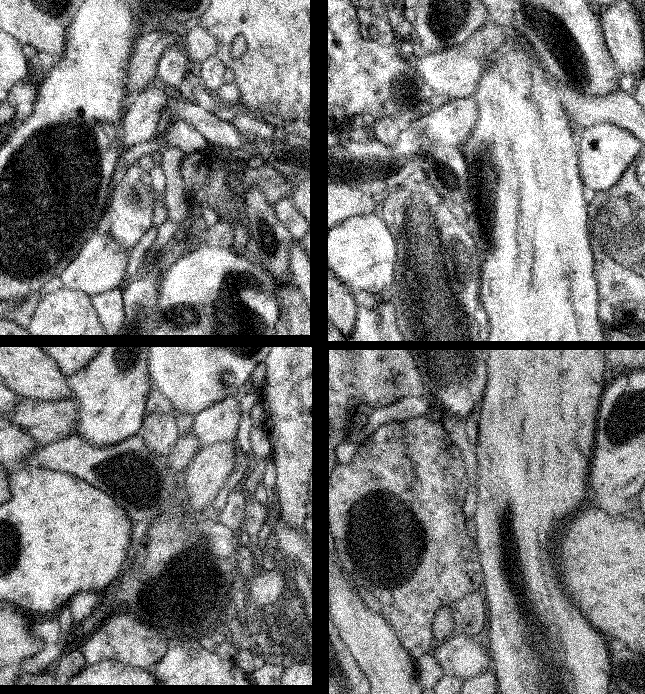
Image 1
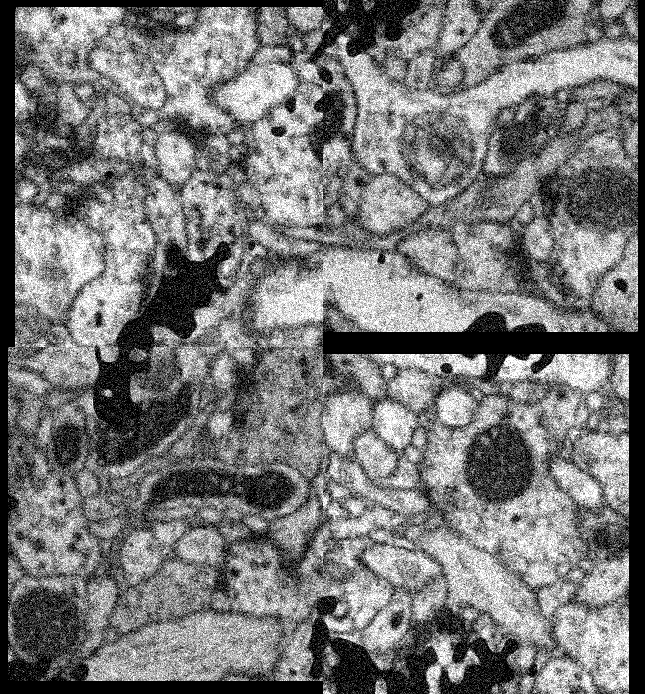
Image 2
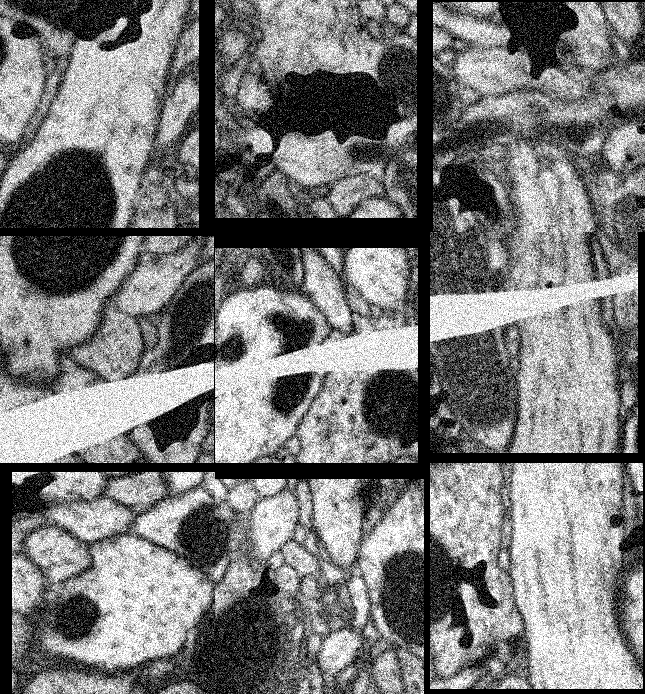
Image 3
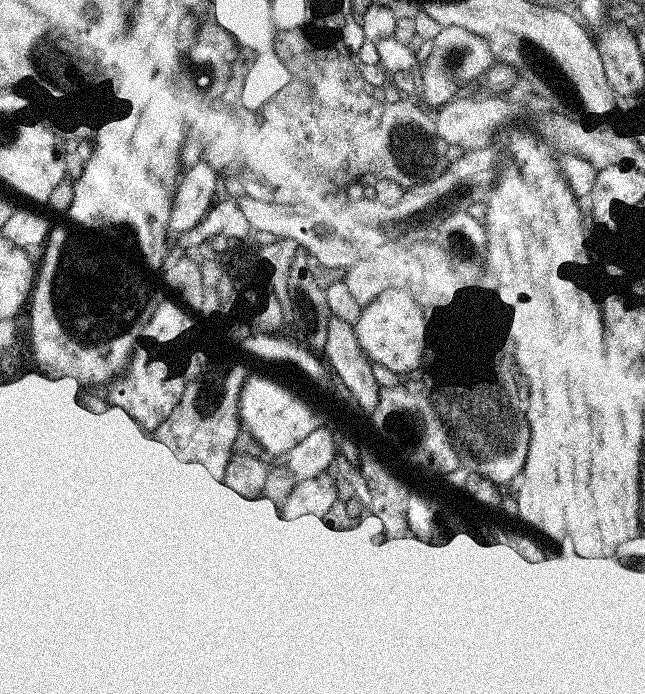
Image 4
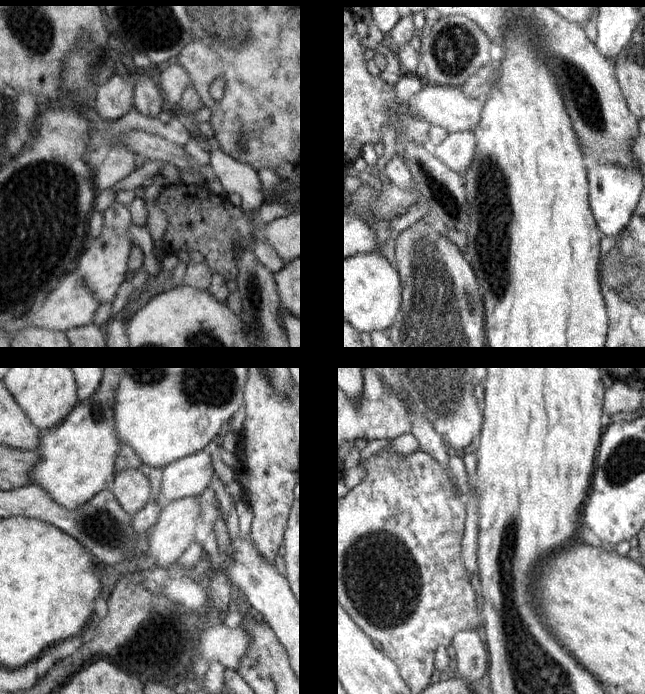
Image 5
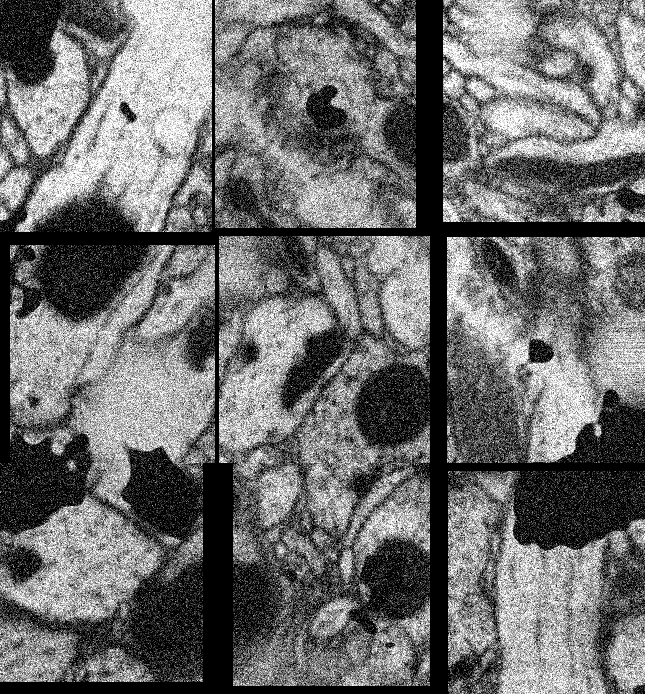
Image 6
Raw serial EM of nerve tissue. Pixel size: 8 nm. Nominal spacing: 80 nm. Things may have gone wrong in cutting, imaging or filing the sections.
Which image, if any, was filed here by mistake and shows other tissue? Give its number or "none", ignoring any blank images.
2

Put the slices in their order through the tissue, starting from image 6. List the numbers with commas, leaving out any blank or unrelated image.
6, 3, 4, 1, 5

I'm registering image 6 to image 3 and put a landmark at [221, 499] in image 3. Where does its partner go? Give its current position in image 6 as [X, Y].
[190, 468]

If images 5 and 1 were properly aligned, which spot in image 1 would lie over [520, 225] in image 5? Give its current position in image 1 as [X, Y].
[513, 189]

